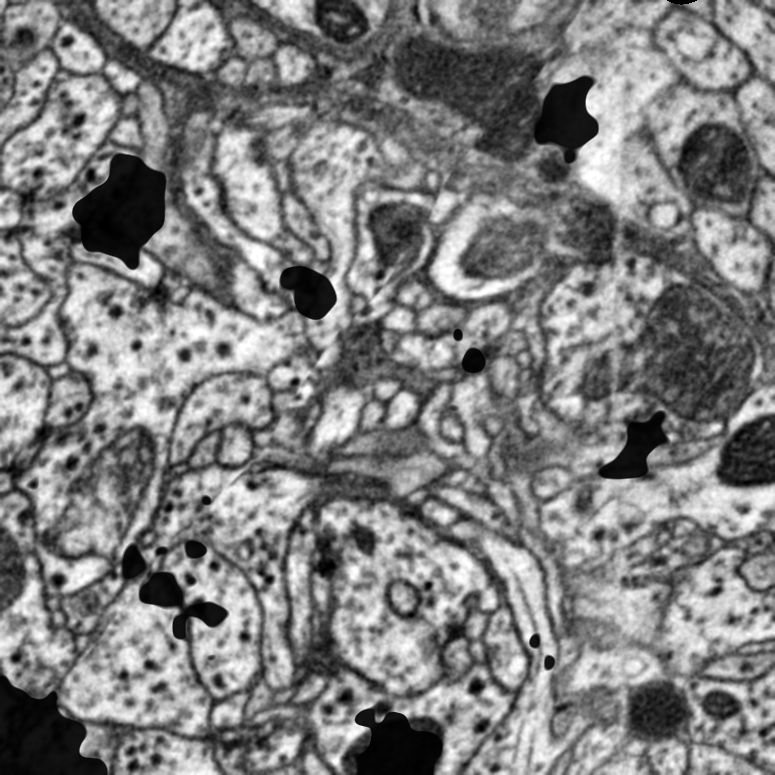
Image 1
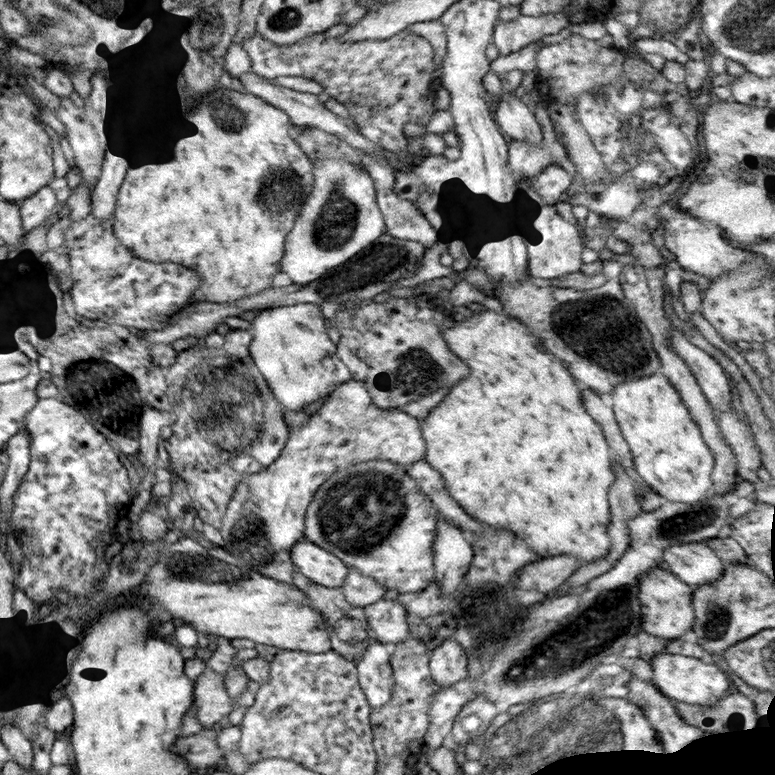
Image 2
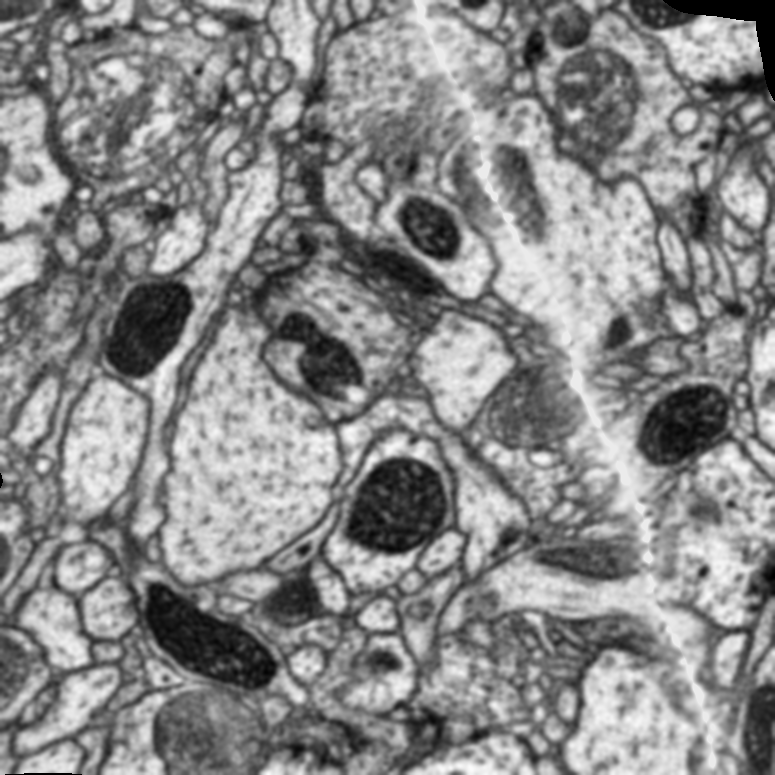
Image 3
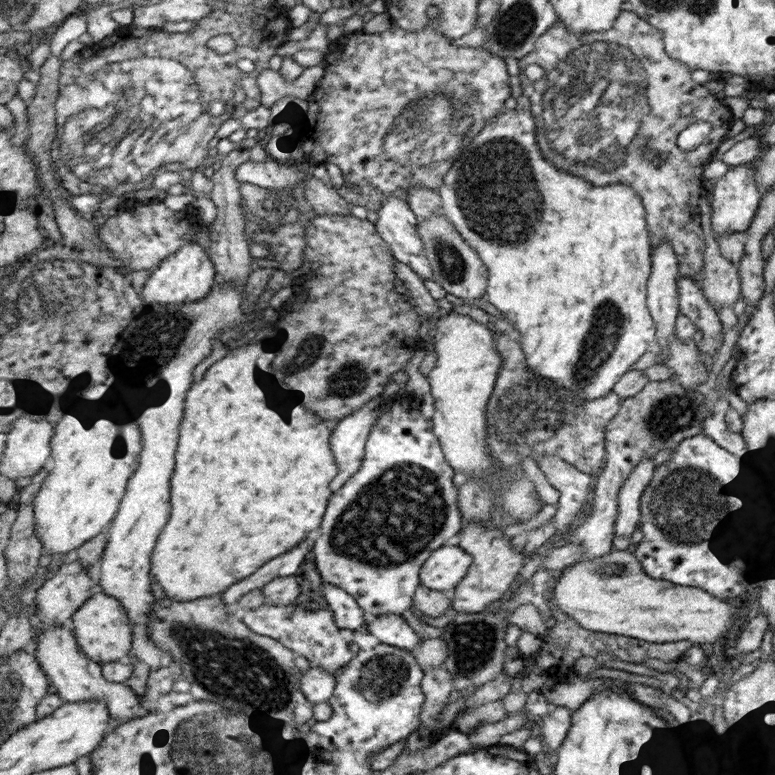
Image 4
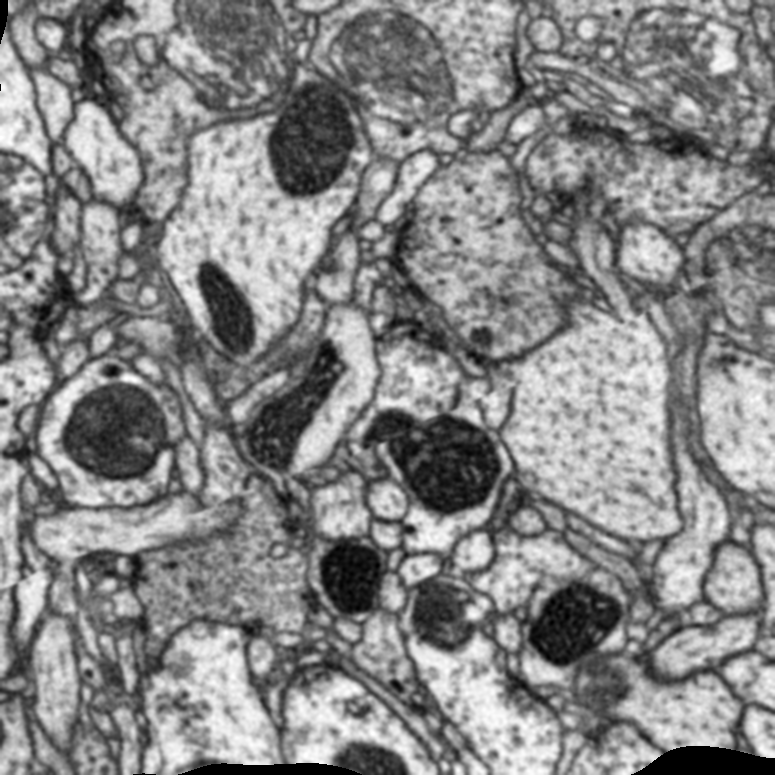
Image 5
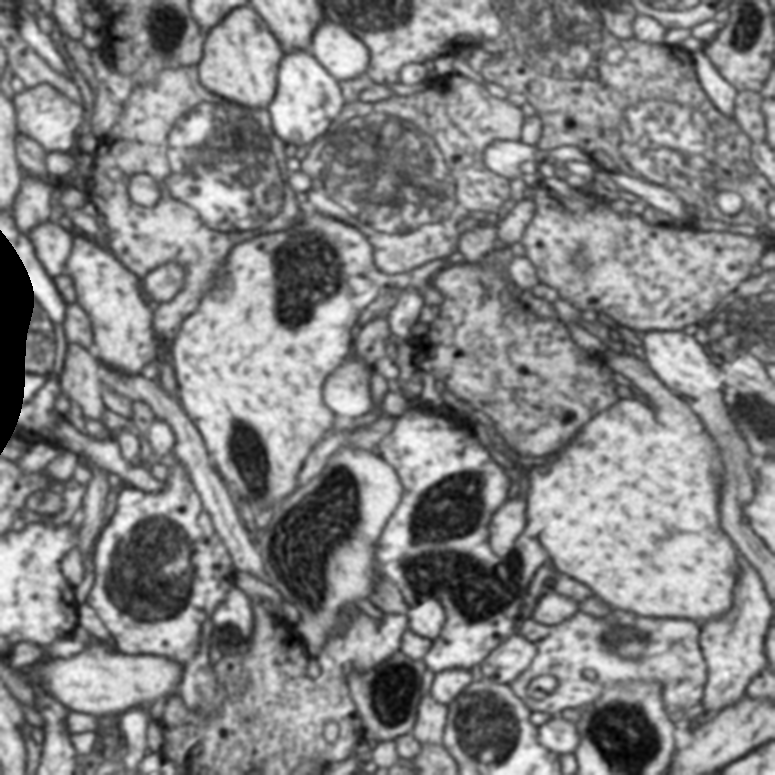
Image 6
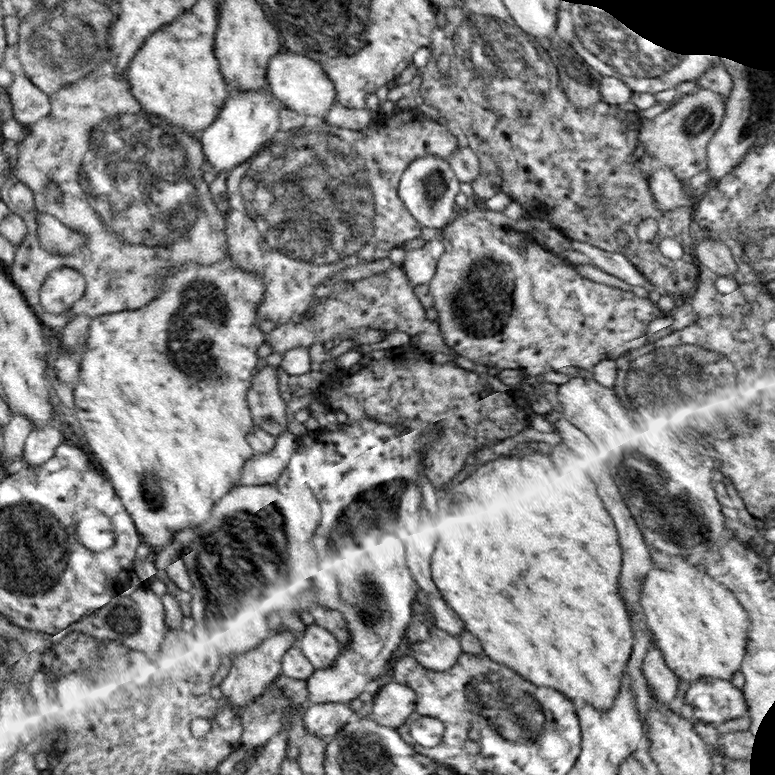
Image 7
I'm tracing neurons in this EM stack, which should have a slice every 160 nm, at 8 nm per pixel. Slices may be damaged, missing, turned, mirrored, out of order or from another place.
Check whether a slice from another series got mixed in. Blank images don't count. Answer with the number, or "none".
1

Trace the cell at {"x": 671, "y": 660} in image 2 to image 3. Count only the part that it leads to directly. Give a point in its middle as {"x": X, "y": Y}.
{"x": 78, "y": 695}

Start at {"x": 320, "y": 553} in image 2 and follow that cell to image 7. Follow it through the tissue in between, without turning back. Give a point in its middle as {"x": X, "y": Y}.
{"x": 319, "y": 645}

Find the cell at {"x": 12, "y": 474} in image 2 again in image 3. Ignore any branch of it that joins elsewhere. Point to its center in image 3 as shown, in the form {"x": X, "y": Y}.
{"x": 758, "y": 452}

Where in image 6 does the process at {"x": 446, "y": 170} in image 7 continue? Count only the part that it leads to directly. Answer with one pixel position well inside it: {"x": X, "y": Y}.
{"x": 503, "y": 158}

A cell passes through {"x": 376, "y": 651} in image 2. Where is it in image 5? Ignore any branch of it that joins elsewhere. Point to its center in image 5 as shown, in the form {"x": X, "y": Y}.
{"x": 513, "y": 732}

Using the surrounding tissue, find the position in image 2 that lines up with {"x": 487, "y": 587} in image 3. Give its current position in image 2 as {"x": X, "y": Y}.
{"x": 281, "y": 610}

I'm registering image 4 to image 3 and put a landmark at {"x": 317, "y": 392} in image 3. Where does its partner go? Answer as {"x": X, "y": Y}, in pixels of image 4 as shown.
{"x": 334, "y": 396}

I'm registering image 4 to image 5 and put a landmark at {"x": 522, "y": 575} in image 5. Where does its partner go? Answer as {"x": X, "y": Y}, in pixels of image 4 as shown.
{"x": 297, "y": 645}

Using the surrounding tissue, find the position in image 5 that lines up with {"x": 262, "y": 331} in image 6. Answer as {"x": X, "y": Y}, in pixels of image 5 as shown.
{"x": 258, "y": 218}

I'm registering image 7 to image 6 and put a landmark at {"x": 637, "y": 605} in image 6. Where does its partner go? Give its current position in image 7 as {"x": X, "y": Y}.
{"x": 519, "y": 665}

